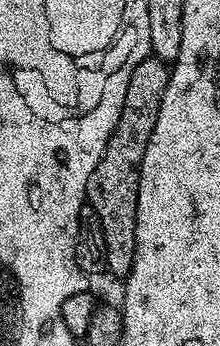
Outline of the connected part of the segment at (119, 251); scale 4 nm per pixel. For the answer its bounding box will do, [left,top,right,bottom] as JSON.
[86,57,169,277]

